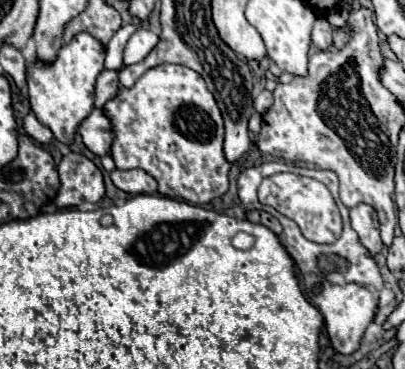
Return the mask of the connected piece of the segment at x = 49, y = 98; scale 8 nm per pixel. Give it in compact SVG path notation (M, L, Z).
M81 31L71 39L71 43L59 49L55 61L35 59L31 65L27 65L27 89L31 109L35 117L53 131L57 141L71 143L77 125L91 113L95 99L95 83L99 73L105 69L103 63L105 45L87 31Z

